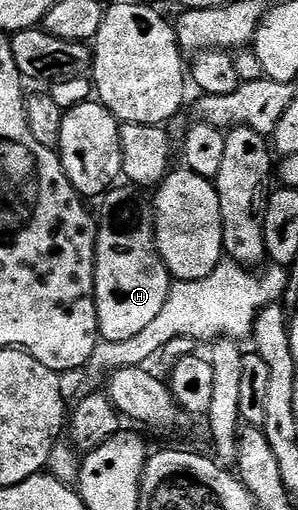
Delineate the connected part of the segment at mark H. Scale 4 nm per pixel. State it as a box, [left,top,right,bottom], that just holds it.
[94,185,173,341]

